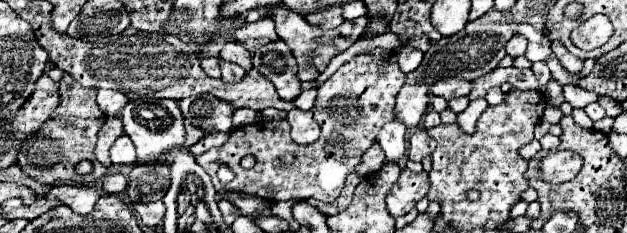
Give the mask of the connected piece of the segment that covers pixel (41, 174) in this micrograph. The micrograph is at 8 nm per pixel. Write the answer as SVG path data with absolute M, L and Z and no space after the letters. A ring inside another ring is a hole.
M63 74L59 96L61 102L51 114L51 118L35 132L35 136L29 136L21 144L17 152L17 164L29 178L47 186L59 186L59 184L91 186L95 182L101 182L107 168L95 162L95 144L97 144L97 132L105 122L105 114L99 110L95 102L95 90L85 90L81 84L75 84L73 78ZM83 158L89 158L95 164L95 170L89 176L75 174L75 164L81 162Z

